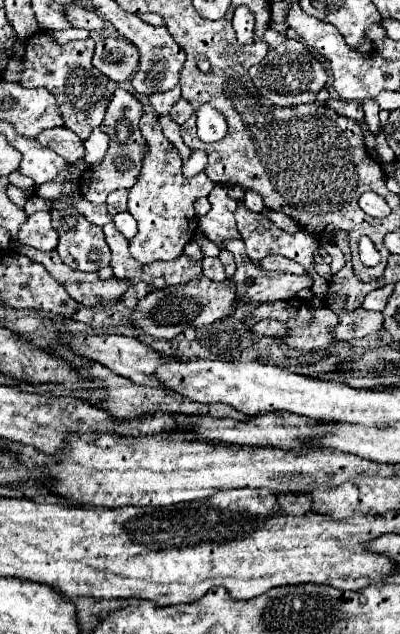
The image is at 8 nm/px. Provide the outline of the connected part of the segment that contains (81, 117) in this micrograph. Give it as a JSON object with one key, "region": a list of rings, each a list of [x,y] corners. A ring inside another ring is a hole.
{"region":[[[37,31],[37,35],[29,37],[27,41],[27,53],[23,57],[25,69],[21,75],[23,87],[45,87],[57,99],[65,127],[75,131],[83,141],[89,139],[91,131],[103,123],[105,109],[117,89],[117,83],[105,79],[105,75],[91,65],[93,49],[95,41],[91,37],[85,41],[59,45],[47,31]]]}

